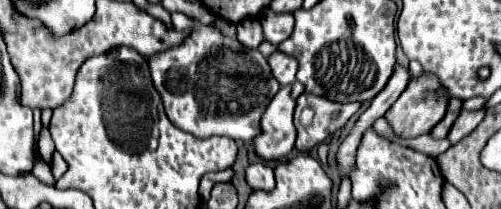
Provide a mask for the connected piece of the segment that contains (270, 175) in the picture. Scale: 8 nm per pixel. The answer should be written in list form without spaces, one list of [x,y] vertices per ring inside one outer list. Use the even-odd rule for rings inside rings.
[[[253,163],[253,165],[249,165],[245,175],[247,175],[247,183],[253,189],[271,191],[275,187],[275,173],[273,173],[273,167],[267,165],[267,163]]]

